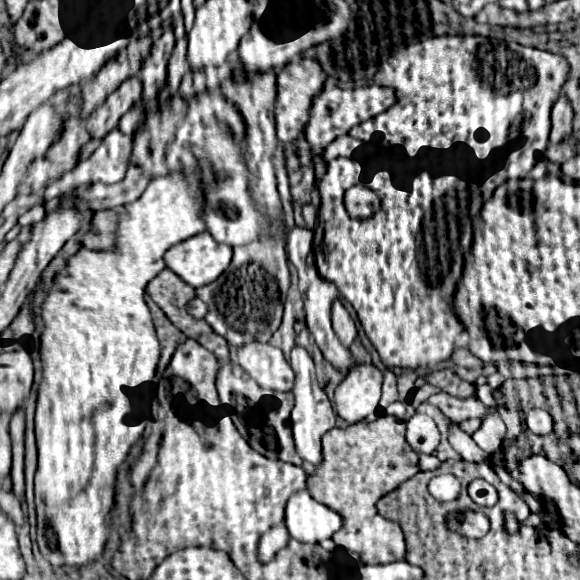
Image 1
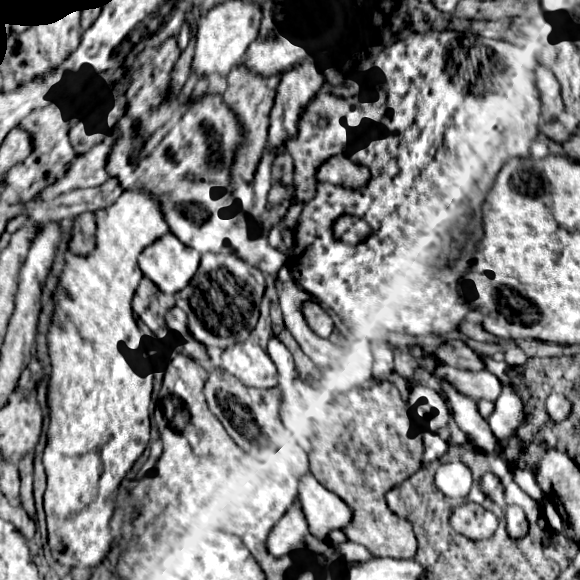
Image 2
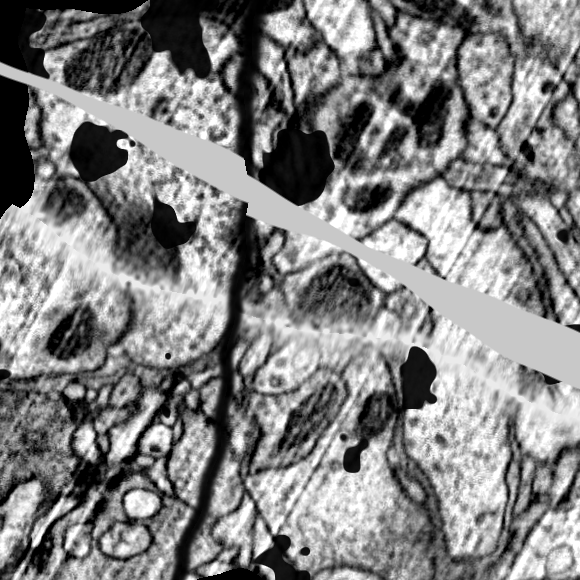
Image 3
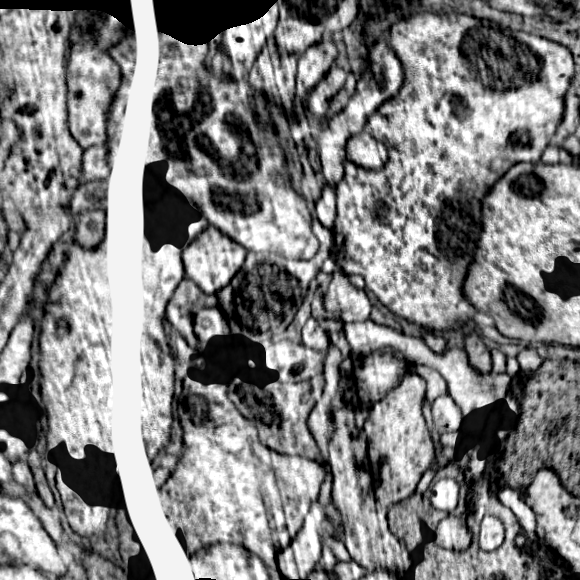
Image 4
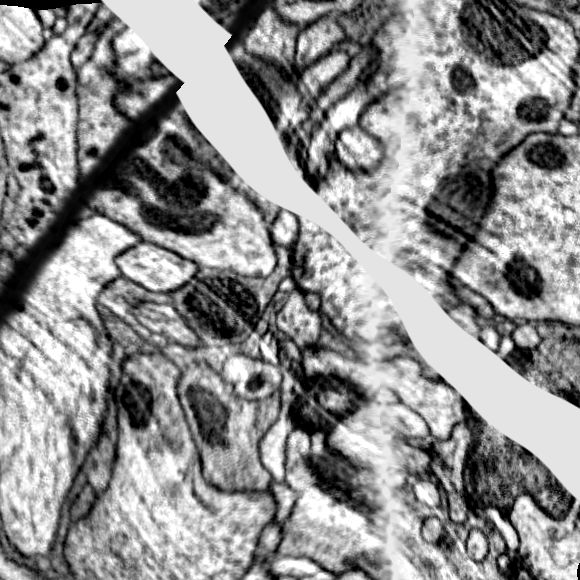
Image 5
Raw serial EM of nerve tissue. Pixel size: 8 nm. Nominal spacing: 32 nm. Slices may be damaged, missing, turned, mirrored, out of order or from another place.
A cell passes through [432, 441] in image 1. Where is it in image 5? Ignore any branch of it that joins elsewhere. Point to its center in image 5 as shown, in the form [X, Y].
[409, 424]

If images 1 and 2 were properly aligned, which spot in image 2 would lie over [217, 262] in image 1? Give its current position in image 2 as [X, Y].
[186, 265]

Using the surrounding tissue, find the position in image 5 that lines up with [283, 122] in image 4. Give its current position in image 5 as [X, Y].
[276, 102]

